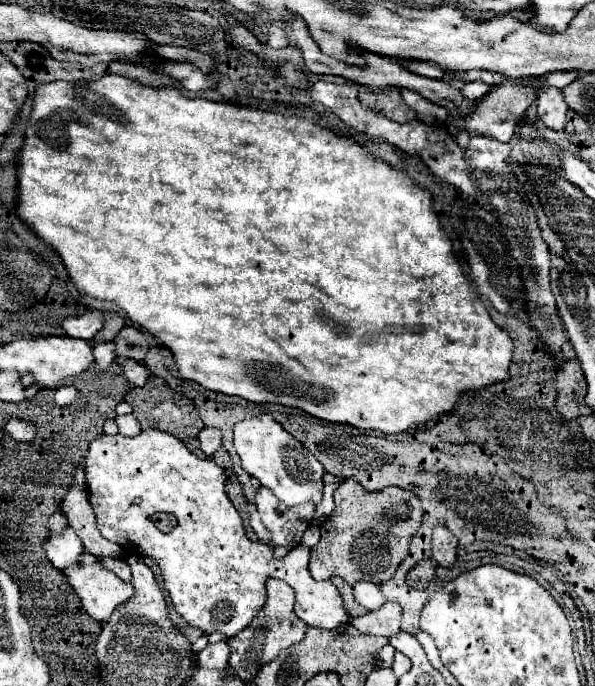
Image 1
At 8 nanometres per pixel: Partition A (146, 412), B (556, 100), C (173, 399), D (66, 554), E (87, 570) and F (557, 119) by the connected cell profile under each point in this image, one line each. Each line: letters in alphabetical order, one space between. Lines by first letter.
A C
B F
D
E

